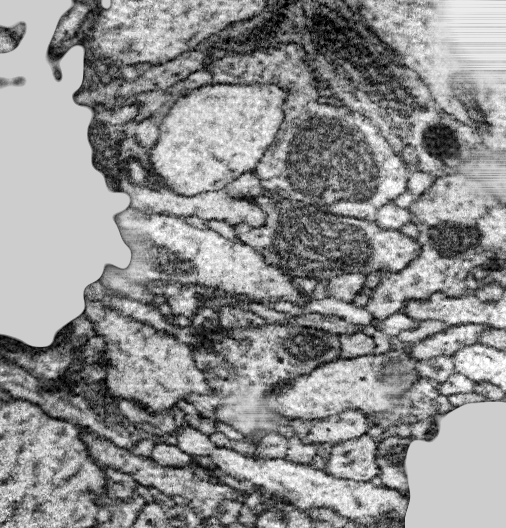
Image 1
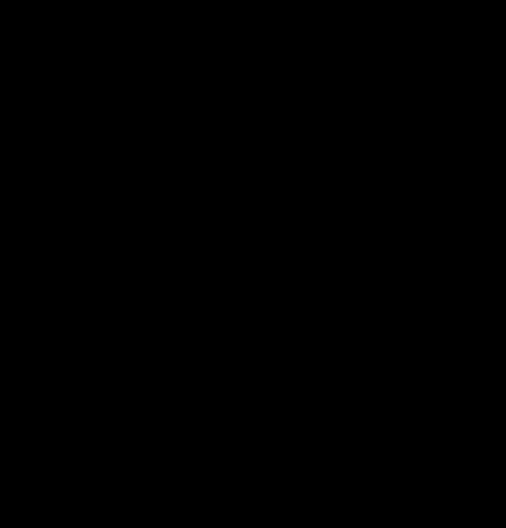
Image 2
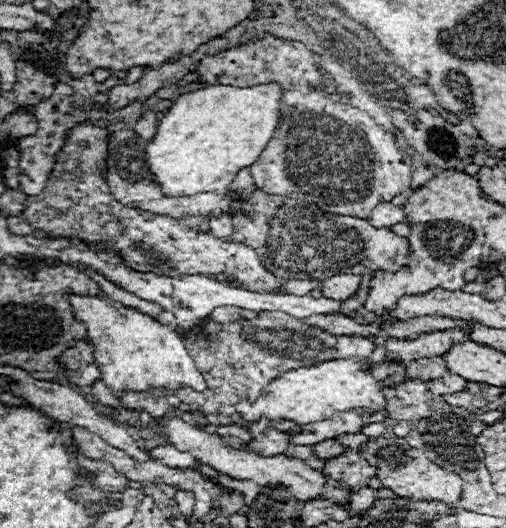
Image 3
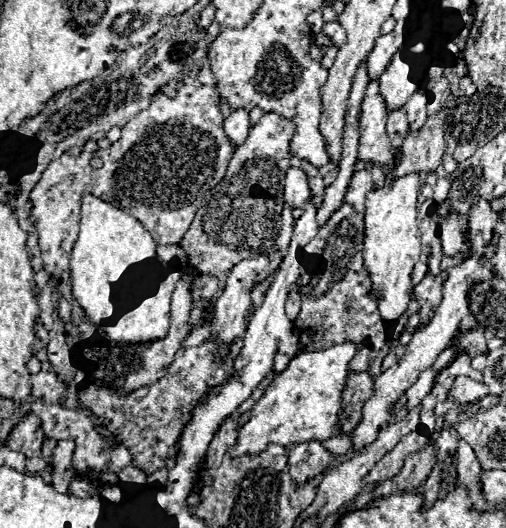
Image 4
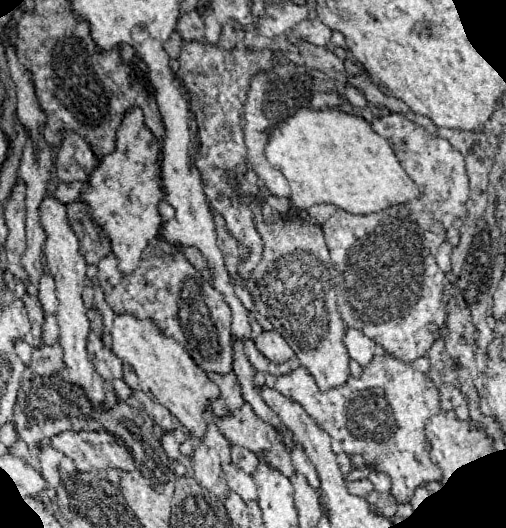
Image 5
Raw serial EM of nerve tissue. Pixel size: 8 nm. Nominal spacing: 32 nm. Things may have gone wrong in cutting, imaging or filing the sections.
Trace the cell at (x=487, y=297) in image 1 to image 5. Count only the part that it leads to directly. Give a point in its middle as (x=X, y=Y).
(x=361, y=488)

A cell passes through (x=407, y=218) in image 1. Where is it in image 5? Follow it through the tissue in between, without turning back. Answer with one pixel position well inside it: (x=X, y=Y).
(x=360, y=349)

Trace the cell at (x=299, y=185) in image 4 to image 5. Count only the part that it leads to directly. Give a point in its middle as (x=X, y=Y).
(x=273, y=348)

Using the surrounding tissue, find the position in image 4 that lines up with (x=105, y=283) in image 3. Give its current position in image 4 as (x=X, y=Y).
(x=235, y=412)

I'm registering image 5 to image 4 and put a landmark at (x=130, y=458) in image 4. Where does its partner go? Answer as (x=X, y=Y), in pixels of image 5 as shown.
(x=205, y=39)

